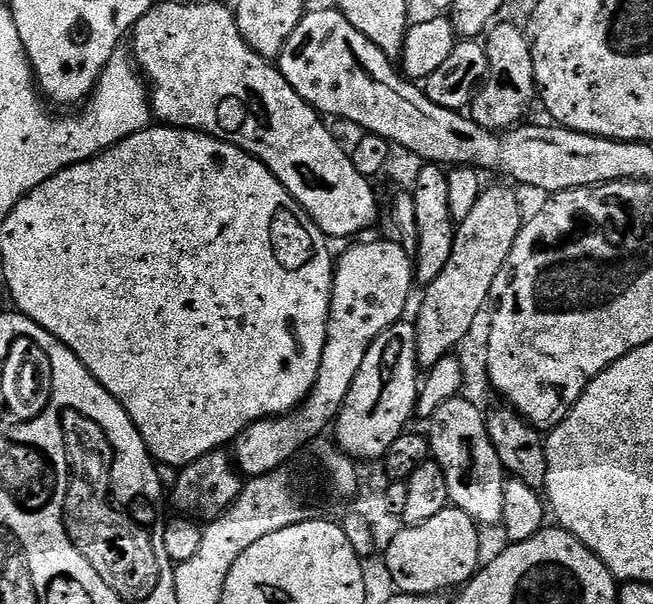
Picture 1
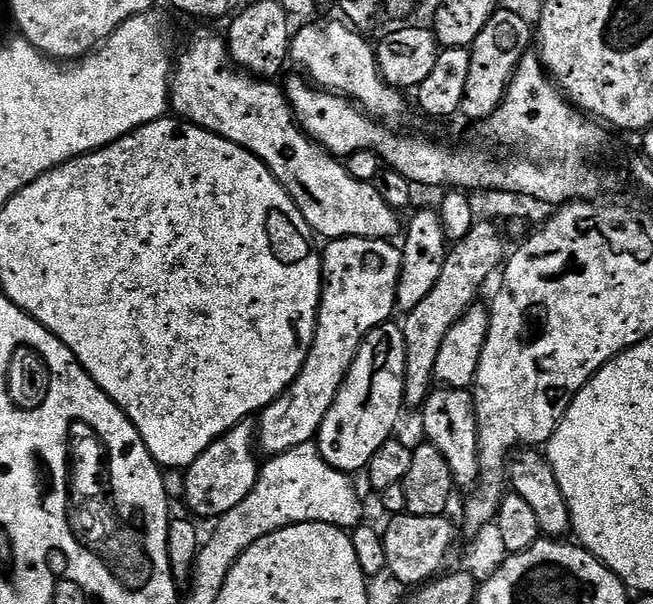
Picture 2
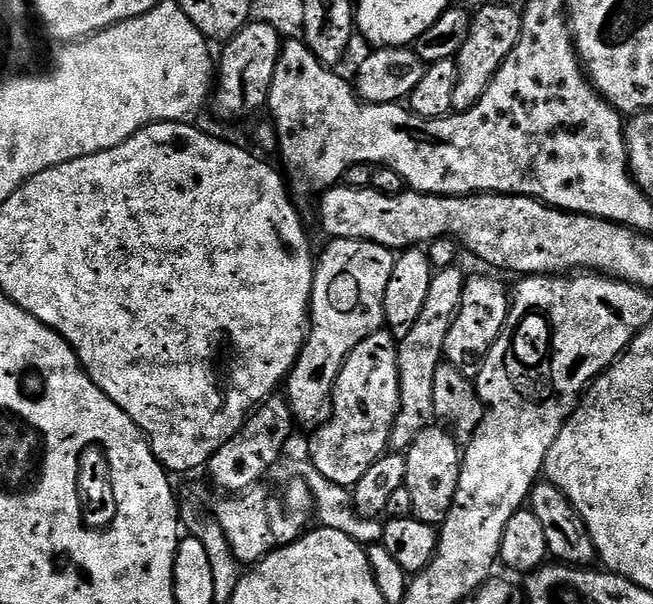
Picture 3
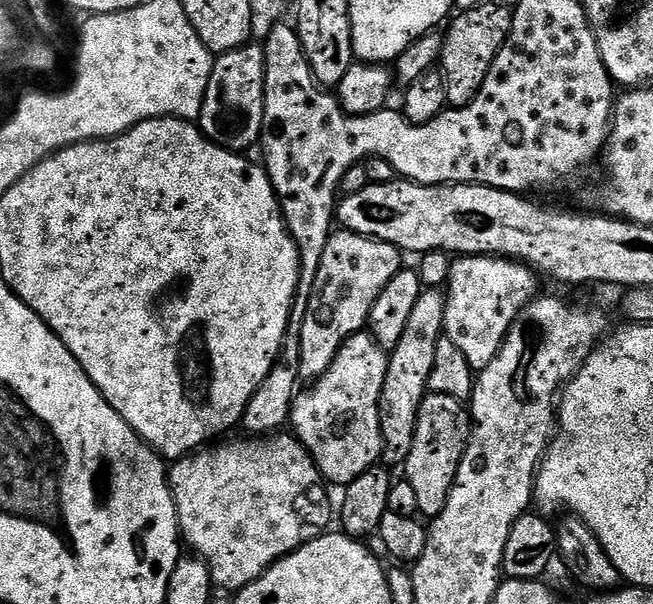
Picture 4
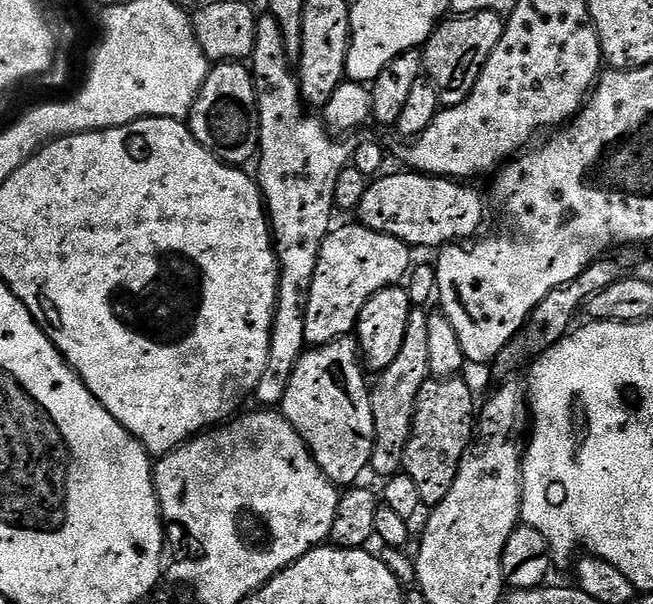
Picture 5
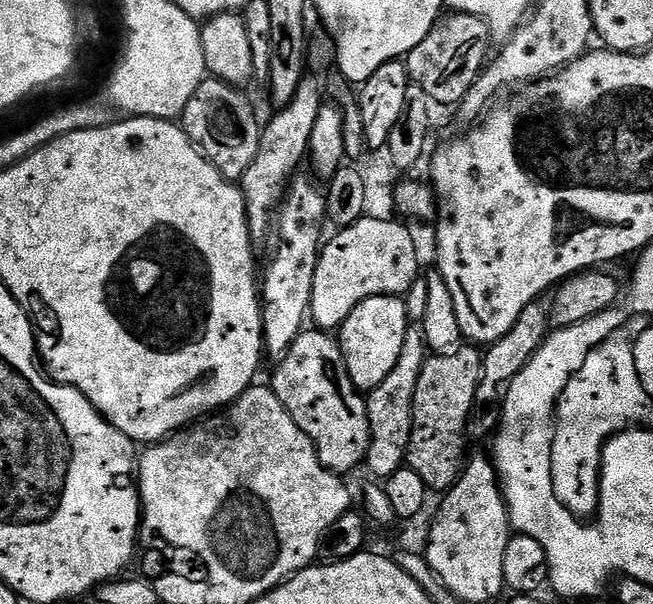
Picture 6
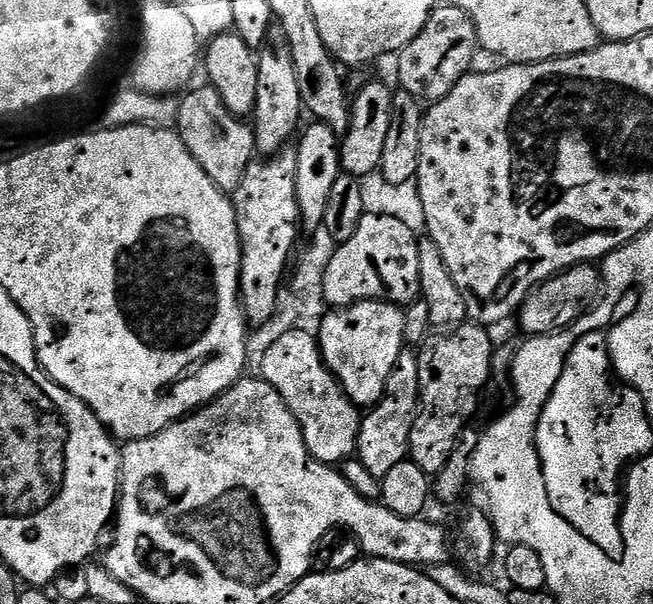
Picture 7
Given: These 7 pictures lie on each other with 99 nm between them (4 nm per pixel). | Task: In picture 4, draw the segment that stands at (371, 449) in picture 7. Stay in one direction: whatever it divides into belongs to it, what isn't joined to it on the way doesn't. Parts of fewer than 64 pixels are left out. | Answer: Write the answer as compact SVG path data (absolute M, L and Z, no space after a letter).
M424 288L414 310L406 322L406 331L398 346L388 352L388 369L386 382L382 386L380 399L380 425L384 443L383 463L388 466L402 466L414 446L414 430L418 414L425 396L428 395L430 370L434 370L434 353L438 342L444 336L444 319L446 318L447 295L438 288Z

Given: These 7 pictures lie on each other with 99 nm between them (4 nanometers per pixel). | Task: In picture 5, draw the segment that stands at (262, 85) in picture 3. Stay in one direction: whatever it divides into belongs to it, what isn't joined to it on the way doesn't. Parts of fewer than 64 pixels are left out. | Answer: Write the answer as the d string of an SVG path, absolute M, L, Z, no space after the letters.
M220 62L209 67L208 77L194 102L186 123L194 138L206 150L210 150L219 160L233 166L247 165L247 160L257 155L260 147L260 127L258 126L258 102L256 101L256 82L251 67L244 62Z

